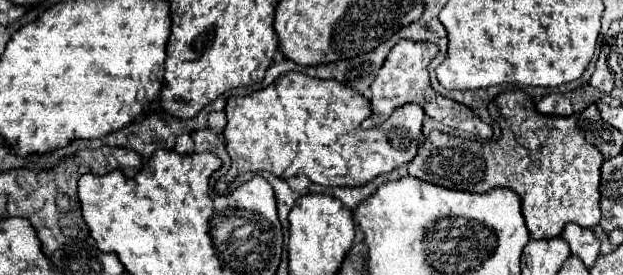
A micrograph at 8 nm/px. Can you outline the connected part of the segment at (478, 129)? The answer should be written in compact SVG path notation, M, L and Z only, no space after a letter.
M399 41L389 57L385 59L383 67L379 69L375 81L371 83L370 90L373 93L373 97L370 99L371 103L371 117L367 117L363 121L363 129L373 129L377 125L381 125L383 121L389 119L389 115L393 113L395 107L399 105L405 105L405 103L417 103L421 105L421 109L435 121L441 121L443 125L447 127L453 127L453 129L459 129L459 131L465 131L465 133L473 133L481 139L491 139L493 137L493 129L483 123L469 107L461 105L461 103L455 103L451 99L445 99L441 97L439 93L435 93L435 89L431 87L429 83L429 71L427 71L427 65L429 61L437 55L437 47L431 43L431 41Z

